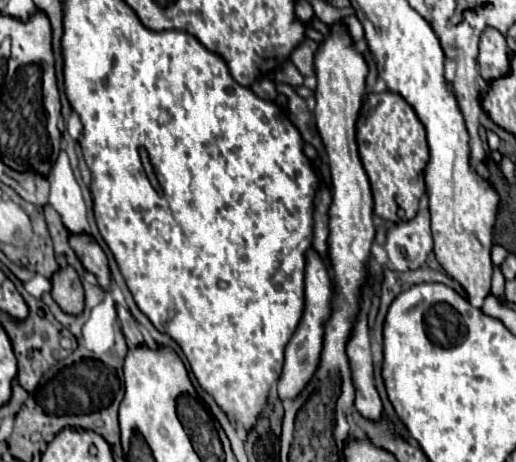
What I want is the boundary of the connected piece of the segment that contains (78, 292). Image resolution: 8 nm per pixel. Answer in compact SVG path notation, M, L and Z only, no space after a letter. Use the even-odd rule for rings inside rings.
M73 267L59 269L51 277L51 283L53 283L51 295L53 295L55 303L65 313L79 315L83 311L83 285L81 285L81 279L75 273L75 269Z

